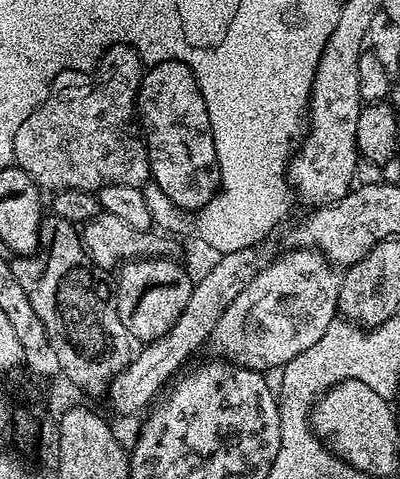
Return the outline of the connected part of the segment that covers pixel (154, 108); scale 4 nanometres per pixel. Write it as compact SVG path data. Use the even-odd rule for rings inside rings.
M165 60L151 64L142 73L138 87L136 116L140 121L140 132L146 145L146 157L150 163L150 180L160 186L164 194L183 210L199 210L214 196L219 189L217 154L210 133L210 115L204 106L200 86L192 70L179 60Z

